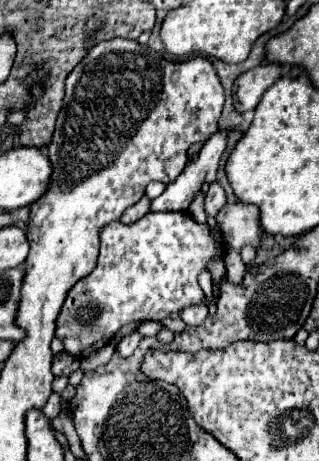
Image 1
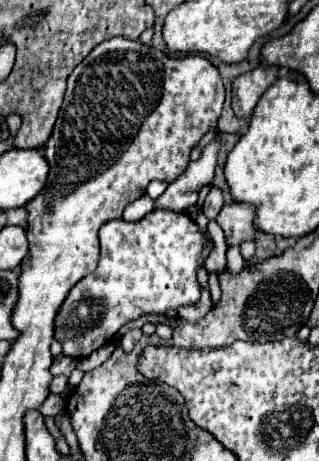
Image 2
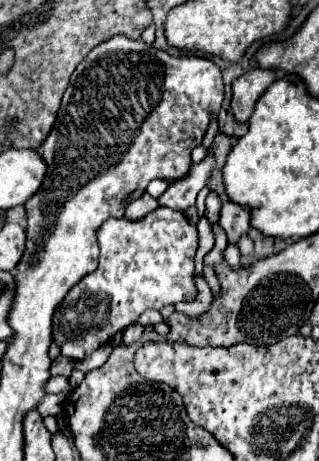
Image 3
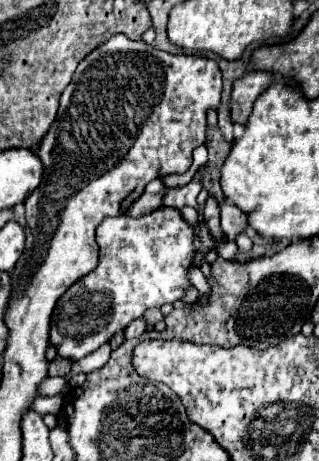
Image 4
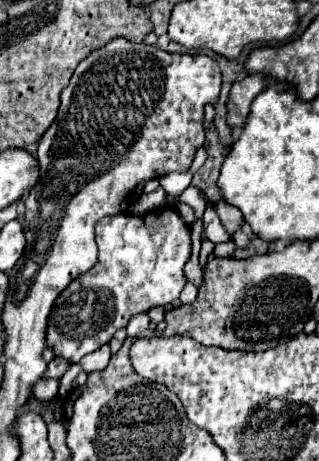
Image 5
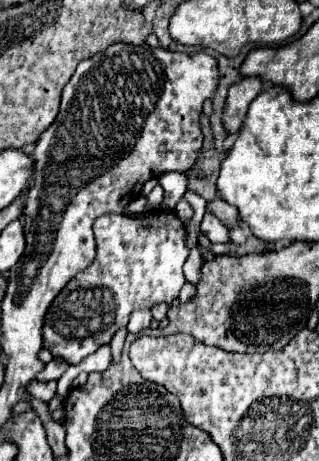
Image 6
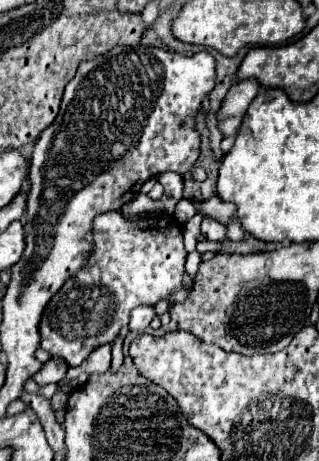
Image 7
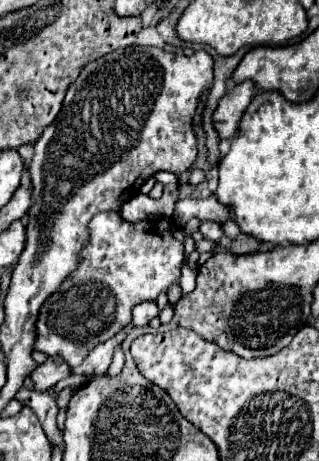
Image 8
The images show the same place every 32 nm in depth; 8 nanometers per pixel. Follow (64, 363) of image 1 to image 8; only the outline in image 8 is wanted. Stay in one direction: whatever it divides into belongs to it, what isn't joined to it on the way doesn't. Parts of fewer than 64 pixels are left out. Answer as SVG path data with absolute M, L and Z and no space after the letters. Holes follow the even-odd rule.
M50 356L44 364L36 366L36 372L32 372L32 382L34 382L34 390L42 392L52 388L58 380L70 376L72 368L68 364L64 364L64 360L60 360L60 356Z

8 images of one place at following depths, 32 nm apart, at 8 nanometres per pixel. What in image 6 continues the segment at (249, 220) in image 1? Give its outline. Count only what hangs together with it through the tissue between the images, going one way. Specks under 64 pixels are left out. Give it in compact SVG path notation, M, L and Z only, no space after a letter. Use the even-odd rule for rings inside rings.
M214 198L214 200L210 200L206 212L212 212L212 214L214 214L226 228L230 228L230 226L238 220L238 210L236 210L236 206L224 202L222 198Z

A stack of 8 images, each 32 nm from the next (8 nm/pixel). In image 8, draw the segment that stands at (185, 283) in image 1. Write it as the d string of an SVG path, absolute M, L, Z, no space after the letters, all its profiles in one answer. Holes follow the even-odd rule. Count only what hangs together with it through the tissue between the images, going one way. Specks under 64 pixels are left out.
M100 212L90 220L90 238L80 252L80 268L68 276L60 288L40 308L36 320L36 350L46 356L62 356L72 368L78 366L88 352L110 340L114 334L124 330L132 320L132 308L142 300L154 300L160 292L166 292L180 280L180 268L184 262L184 244L174 238L168 230L166 220L148 220L132 224L120 218L118 212Z

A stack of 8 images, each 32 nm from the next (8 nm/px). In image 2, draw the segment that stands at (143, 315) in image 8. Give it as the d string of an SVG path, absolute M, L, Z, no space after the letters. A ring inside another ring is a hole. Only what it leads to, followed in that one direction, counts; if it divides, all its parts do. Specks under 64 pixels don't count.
M136 328L136 330L128 330L128 332L122 336L120 346L128 352L128 350L134 348L134 344L140 340L140 336L142 336L142 330L140 330L140 328Z

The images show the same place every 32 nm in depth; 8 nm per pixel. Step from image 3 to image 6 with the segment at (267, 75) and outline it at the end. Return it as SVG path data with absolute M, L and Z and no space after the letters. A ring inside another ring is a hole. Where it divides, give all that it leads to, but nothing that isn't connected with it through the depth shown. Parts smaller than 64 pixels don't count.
M256 76L242 78L240 82L230 86L226 106L224 106L224 114L222 114L222 124L224 124L224 130L228 134L234 134L240 130L244 116L248 112L248 106L260 94L262 86L264 86L262 80Z

